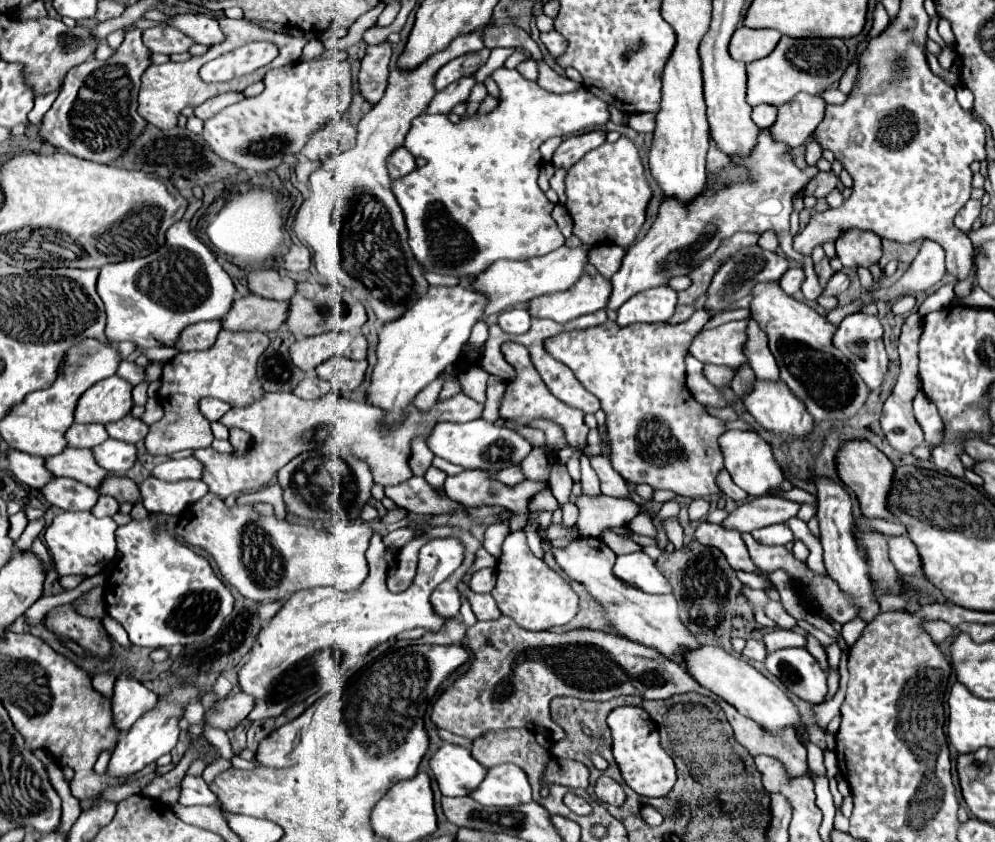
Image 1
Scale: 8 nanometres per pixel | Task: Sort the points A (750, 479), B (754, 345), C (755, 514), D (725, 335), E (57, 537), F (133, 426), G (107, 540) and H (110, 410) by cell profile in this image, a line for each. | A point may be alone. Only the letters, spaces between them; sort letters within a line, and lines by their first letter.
A
B
C
D
E G
F
H

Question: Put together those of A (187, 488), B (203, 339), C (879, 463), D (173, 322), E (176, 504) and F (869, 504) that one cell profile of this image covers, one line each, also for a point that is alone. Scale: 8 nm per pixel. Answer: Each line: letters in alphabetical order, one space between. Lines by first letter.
A E
B
C F
D

